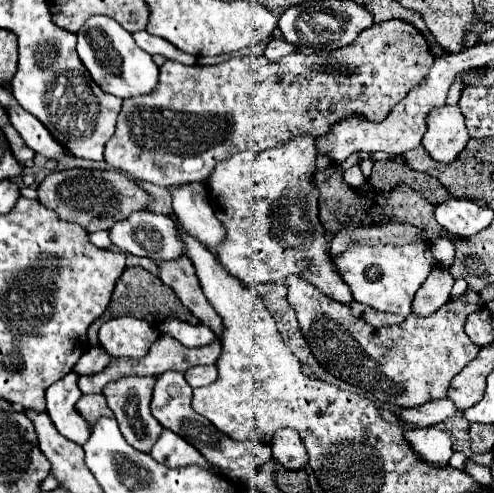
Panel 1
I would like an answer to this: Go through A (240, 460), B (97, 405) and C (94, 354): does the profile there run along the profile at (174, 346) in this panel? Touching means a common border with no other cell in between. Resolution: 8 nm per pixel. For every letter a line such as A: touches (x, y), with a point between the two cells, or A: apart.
A: touches (169, 370)
B: touches (92, 393)
C: touches (98, 371)

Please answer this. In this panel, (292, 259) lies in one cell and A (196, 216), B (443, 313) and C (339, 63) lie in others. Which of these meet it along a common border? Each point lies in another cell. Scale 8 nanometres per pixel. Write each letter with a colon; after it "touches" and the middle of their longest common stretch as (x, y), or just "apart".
A: touches (215, 215)
B: touches (316, 287)
C: touches (286, 141)

